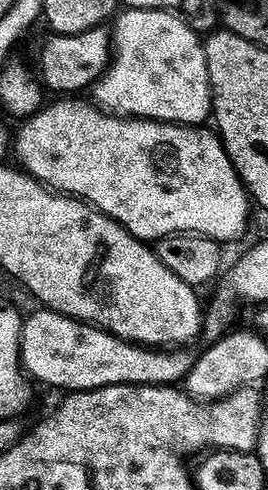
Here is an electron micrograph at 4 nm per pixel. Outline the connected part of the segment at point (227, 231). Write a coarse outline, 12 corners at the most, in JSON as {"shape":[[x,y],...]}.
{"shape":[[54,99],[21,168],[142,242],[234,241],[213,128]]}

